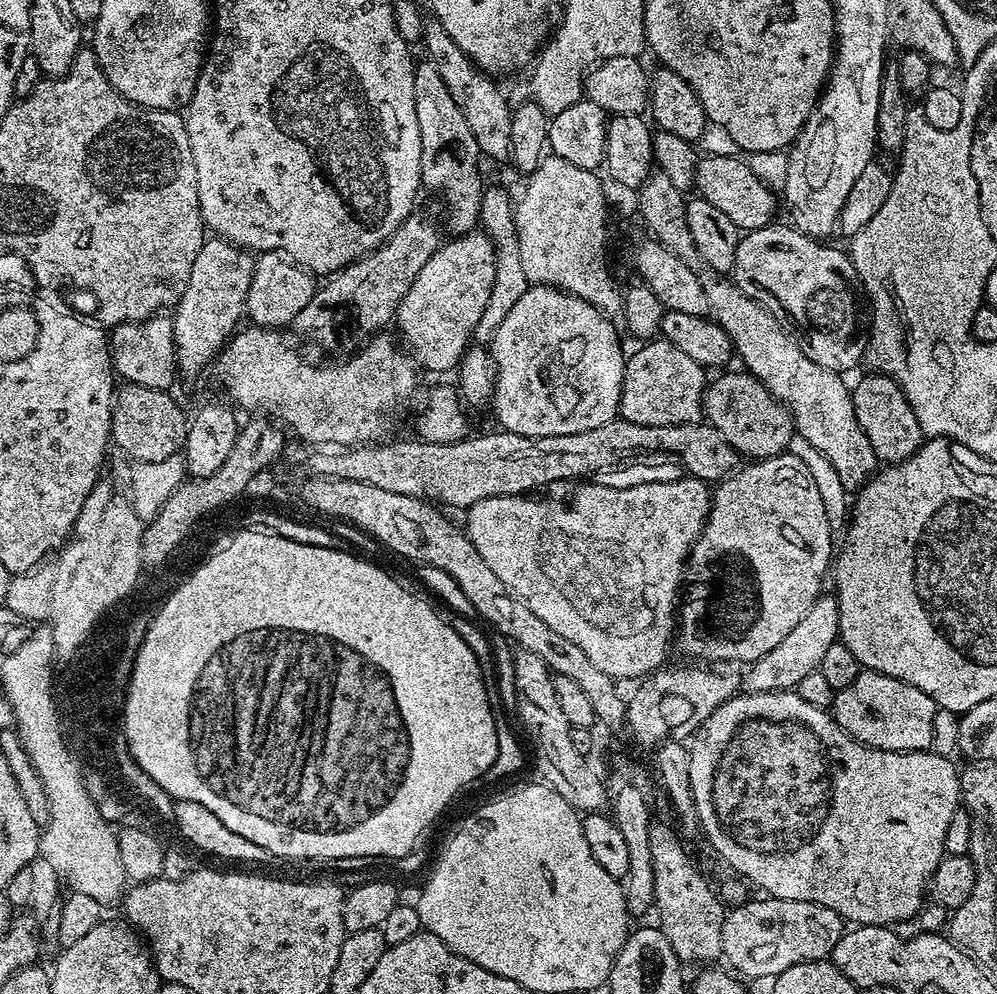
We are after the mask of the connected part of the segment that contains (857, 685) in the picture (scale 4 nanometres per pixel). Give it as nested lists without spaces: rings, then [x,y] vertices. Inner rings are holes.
[[[862,670],[850,686],[839,689],[830,709],[838,726],[850,738],[867,748],[887,752],[923,752],[931,749],[932,731],[936,728],[936,703],[918,686],[890,678],[881,672]]]

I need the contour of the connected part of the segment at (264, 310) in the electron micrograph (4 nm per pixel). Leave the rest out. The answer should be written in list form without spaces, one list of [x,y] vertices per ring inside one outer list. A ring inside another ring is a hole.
[[[280,252],[259,253],[255,262],[244,303],[247,319],[252,319],[249,321],[258,328],[287,329],[292,320],[298,318],[298,313],[306,307],[306,302],[310,302],[310,298],[316,293],[317,281],[308,269],[292,263]]]

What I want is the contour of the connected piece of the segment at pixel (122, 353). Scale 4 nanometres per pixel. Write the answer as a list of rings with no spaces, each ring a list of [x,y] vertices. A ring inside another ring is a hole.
[[[161,314],[134,323],[117,324],[109,333],[109,351],[113,369],[125,383],[146,386],[148,389],[167,391],[177,379],[176,347],[173,342],[171,317]]]

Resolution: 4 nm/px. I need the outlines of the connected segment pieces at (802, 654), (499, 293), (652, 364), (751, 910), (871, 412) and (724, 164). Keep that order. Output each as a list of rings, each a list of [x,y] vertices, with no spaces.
[[[821,594],[817,596],[814,606],[810,606],[810,610],[806,610],[806,614],[798,621],[798,626],[794,626],[794,630],[790,630],[790,634],[786,634],[786,638],[782,638],[782,642],[778,642],[778,646],[770,650],[770,654],[755,660],[743,673],[743,691],[787,692],[795,689],[796,684],[806,678],[806,674],[819,669],[826,650],[830,650],[830,646],[838,642],[839,635],[840,615],[836,597],[832,594]]]
[[[487,185],[480,199],[479,225],[485,235],[491,239],[495,246],[495,274],[494,284],[491,287],[490,299],[486,310],[480,319],[480,325],[483,329],[491,330],[500,324],[502,318],[510,312],[518,298],[530,287],[526,272],[523,269],[521,252],[518,250],[518,238],[515,219],[515,209],[509,194],[500,186]]]
[[[657,338],[645,343],[627,357],[620,395],[619,419],[638,422],[638,426],[678,426],[701,419],[706,369],[694,358],[682,354],[669,340]]]
[[[773,896],[756,900],[749,898],[745,904],[737,904],[725,915],[722,926],[722,956],[729,960],[735,971],[744,976],[781,976],[786,969],[807,960],[822,960],[831,957],[838,938],[846,931],[846,921],[834,910],[814,902],[801,900],[779,900]]]
[[[883,374],[867,375],[851,389],[858,426],[866,430],[866,438],[870,438],[870,446],[874,446],[877,461],[885,465],[900,464],[920,451],[922,433],[918,418],[914,418],[914,410],[910,410],[910,402],[906,402],[906,394],[896,380]]]
[[[701,155],[696,162],[696,183],[694,185],[699,199],[710,202],[710,206],[715,206],[718,210],[722,210],[722,214],[726,214],[730,218],[730,222],[734,222],[734,226],[744,232],[753,232],[759,228],[765,228],[767,224],[773,223],[776,212],[776,200],[778,204],[778,196],[773,189],[766,187],[758,178],[758,174],[754,174],[754,170],[750,170],[747,159],[740,156],[710,156]]]

